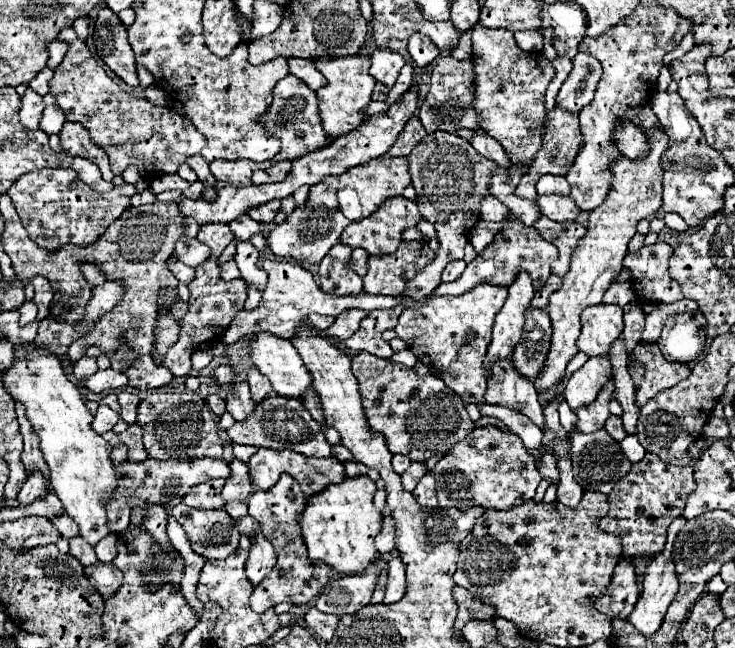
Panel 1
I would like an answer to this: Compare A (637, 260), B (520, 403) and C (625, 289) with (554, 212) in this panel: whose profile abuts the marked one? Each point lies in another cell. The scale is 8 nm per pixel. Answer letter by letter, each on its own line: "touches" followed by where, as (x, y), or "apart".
A: apart
B: apart
C: apart

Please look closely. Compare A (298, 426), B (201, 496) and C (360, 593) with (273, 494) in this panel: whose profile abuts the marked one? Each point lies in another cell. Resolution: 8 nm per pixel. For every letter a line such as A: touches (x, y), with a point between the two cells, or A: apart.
A: apart
B: apart
C: touches (324, 587)

